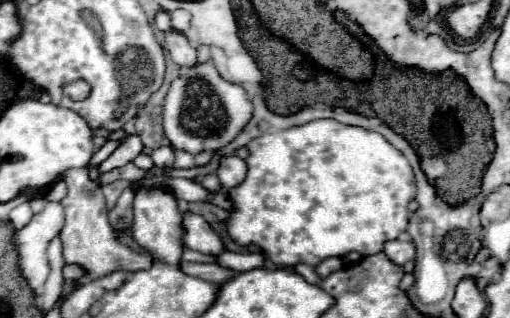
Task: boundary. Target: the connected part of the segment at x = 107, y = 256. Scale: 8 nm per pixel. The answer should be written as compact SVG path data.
M85 168L67 170L65 180L69 184L69 194L61 200L65 208L65 224L61 230L65 262L79 262L79 266L87 266L87 274L91 274L91 280L103 278L115 270L125 270L125 272L149 270L153 266L151 256L135 252L117 240L107 218L103 190L97 182L89 180L89 172Z

